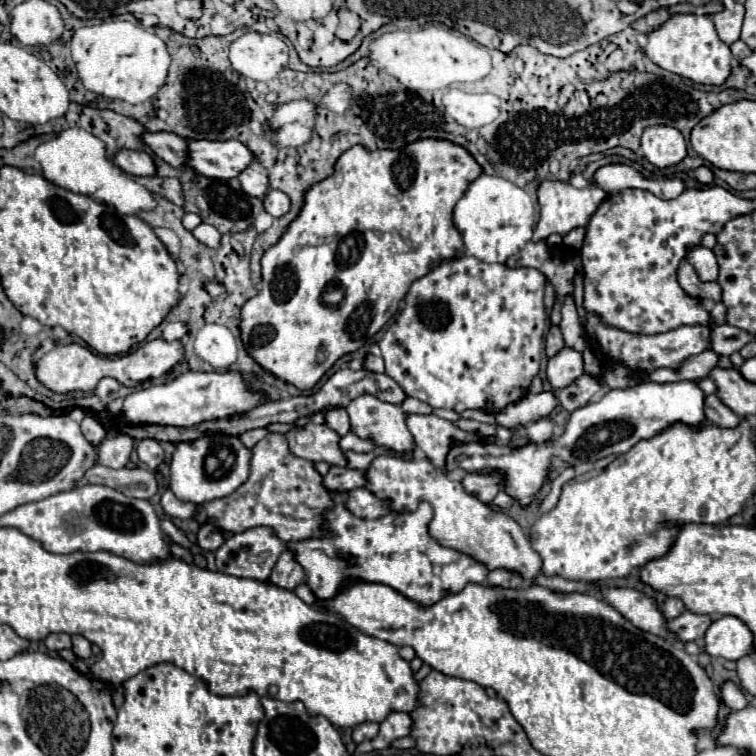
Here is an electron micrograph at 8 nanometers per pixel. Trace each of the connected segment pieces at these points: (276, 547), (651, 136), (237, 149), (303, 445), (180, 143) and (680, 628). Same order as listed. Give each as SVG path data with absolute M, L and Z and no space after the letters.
M255 527L255 529L247 529L243 533L237 533L233 537L229 537L217 551L215 551L215 563L217 563L217 571L225 573L225 575L233 575L233 577L249 577L255 581L267 581L279 555L283 553L285 545L283 541L267 527Z
M647 127L641 137L641 149L645 159L657 167L667 169L681 163L687 157L687 145L683 135L673 127Z
M189 141L189 165L205 177L233 179L255 161L249 147L237 141Z
M307 423L305 427L297 427L287 433L289 449L297 457L307 459L311 463L325 461L329 465L347 467L347 457L341 451L339 439L341 437L335 431L329 431L329 427L315 423Z
M145 133L143 141L153 149L157 157L175 169L189 169L181 159L185 159L185 139L175 133Z
M685 611L677 619L669 621L669 629L679 637L679 641L695 641L705 635L709 625L713 623L711 615L697 615L691 611Z

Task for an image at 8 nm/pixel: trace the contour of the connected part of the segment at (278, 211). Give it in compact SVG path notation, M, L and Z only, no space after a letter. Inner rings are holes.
M271 189L267 193L267 197L263 199L263 205L265 205L265 211L273 217L281 217L285 213L291 211L291 203L289 203L289 197L283 193L283 191L275 191Z

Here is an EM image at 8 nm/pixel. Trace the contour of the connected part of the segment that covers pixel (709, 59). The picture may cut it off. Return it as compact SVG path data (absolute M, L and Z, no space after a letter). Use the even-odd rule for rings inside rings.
M675 15L663 27L647 35L647 47L643 51L661 69L701 85L723 85L733 71L731 47L719 39L711 17Z

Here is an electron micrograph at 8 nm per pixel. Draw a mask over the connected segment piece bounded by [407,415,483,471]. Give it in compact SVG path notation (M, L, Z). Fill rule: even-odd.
M407 415L407 427L415 437L415 445L419 445L419 449L425 451L429 461L443 471L453 445L483 441L479 433L463 431L455 423L437 415Z

